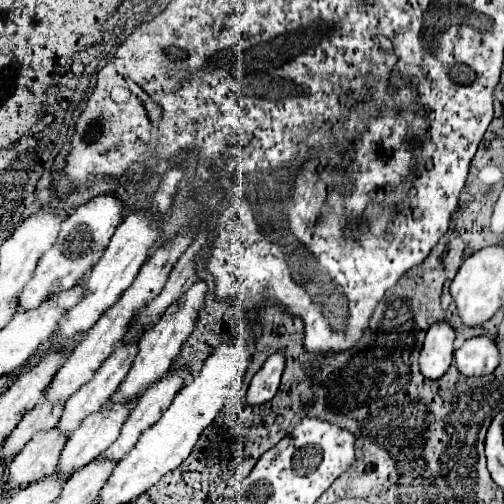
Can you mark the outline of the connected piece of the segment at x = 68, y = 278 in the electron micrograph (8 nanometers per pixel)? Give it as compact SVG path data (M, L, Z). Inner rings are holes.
M112 194L96 196L86 204L78 206L72 212L72 216L64 222L64 228L60 228L56 244L38 260L36 270L32 272L32 280L22 290L18 310L24 312L28 308L34 308L36 304L40 304L40 300L52 296L52 292L60 292L60 288L72 288L72 284L80 280L80 276L84 276L96 264L96 260L100 260L104 248L108 246L122 218L124 218L124 204L118 196Z

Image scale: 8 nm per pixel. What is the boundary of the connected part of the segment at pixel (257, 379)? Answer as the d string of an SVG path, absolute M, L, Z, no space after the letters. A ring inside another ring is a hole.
M278 350L264 362L264 368L260 368L256 372L256 376L252 378L250 388L248 388L250 404L264 404L264 402L272 400L272 396L278 390L280 376L284 372L284 360L286 360L286 350Z

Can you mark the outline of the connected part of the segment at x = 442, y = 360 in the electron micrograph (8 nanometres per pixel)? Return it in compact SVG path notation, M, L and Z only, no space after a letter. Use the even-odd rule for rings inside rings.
M448 320L436 322L428 328L426 340L420 352L420 370L426 378L440 378L452 362L456 332Z

